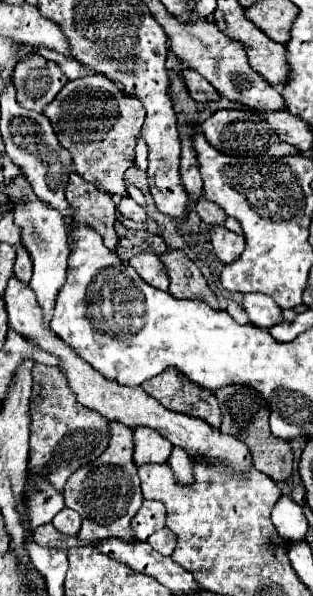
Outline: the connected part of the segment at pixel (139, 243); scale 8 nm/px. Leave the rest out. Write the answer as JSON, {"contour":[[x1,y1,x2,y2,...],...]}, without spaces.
{"contour":[[139,231,137,237,131,237,131,239,129,239,129,247,127,247,127,249,125,249,125,247,123,247,123,249,117,249,117,255,119,255,123,261,127,261,127,259,131,259,133,255,145,253,145,251,155,253,155,255,161,255,161,253,167,251,167,245,165,245,165,241,163,241,159,235]]}

